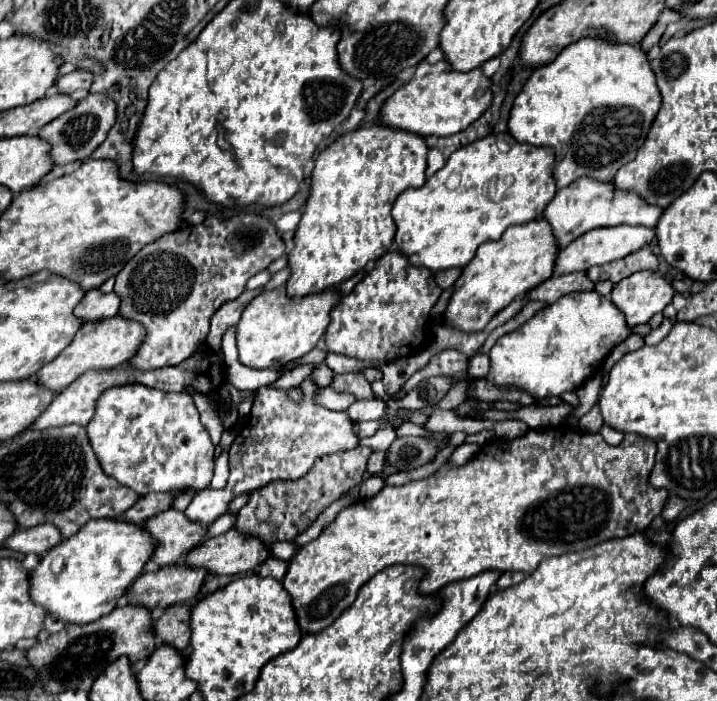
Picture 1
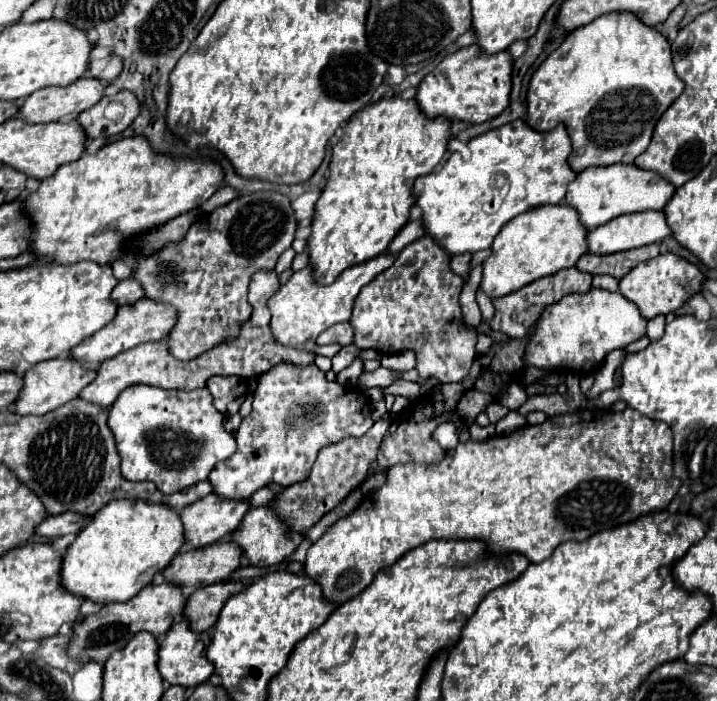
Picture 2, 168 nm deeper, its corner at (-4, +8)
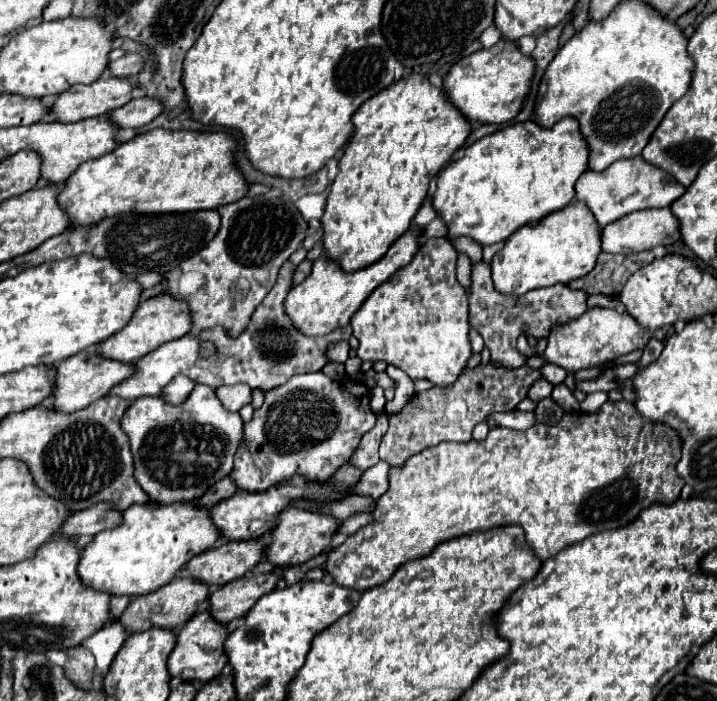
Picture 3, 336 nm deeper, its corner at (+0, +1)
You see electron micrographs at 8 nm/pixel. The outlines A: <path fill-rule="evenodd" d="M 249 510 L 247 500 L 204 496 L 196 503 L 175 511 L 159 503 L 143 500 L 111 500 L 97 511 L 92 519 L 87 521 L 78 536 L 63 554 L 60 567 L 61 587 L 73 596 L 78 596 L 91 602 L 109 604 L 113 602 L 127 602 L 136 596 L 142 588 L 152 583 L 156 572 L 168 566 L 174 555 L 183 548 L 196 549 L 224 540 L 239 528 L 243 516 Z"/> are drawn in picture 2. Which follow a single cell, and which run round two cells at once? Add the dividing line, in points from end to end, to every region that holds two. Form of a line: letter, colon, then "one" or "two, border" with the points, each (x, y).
A: two, border (179, 511), (178, 517), (184, 532), (184, 547)

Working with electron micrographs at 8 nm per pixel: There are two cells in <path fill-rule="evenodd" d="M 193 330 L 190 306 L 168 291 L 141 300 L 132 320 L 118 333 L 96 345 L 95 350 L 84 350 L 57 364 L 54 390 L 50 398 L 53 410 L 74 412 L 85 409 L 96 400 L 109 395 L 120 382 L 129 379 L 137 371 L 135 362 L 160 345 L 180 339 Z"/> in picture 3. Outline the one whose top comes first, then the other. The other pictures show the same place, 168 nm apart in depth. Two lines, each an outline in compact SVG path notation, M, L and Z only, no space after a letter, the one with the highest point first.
M164 291L151 299L142 299L128 325L105 339L103 343L96 345L95 350L100 355L106 356L107 359L135 364L160 345L180 339L191 330L193 330L193 322L188 303L183 299L177 299L170 292Z
M84 350L71 358L57 364L57 374L54 381L54 390L50 398L53 410L74 412L85 409L96 400L109 395L120 382L129 379L137 371L136 365L115 359L107 359L96 350Z

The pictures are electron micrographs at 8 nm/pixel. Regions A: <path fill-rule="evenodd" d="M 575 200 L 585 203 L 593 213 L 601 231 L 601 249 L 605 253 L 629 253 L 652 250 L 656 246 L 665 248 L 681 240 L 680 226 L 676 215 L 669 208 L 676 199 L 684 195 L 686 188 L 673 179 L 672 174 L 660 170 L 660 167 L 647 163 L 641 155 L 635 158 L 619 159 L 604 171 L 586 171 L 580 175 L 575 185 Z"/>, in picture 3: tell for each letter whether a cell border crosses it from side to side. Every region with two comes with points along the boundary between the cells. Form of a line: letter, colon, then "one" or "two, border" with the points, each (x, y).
A: two, border (668, 208), (634, 210), (615, 221), (609, 222), (602, 228)

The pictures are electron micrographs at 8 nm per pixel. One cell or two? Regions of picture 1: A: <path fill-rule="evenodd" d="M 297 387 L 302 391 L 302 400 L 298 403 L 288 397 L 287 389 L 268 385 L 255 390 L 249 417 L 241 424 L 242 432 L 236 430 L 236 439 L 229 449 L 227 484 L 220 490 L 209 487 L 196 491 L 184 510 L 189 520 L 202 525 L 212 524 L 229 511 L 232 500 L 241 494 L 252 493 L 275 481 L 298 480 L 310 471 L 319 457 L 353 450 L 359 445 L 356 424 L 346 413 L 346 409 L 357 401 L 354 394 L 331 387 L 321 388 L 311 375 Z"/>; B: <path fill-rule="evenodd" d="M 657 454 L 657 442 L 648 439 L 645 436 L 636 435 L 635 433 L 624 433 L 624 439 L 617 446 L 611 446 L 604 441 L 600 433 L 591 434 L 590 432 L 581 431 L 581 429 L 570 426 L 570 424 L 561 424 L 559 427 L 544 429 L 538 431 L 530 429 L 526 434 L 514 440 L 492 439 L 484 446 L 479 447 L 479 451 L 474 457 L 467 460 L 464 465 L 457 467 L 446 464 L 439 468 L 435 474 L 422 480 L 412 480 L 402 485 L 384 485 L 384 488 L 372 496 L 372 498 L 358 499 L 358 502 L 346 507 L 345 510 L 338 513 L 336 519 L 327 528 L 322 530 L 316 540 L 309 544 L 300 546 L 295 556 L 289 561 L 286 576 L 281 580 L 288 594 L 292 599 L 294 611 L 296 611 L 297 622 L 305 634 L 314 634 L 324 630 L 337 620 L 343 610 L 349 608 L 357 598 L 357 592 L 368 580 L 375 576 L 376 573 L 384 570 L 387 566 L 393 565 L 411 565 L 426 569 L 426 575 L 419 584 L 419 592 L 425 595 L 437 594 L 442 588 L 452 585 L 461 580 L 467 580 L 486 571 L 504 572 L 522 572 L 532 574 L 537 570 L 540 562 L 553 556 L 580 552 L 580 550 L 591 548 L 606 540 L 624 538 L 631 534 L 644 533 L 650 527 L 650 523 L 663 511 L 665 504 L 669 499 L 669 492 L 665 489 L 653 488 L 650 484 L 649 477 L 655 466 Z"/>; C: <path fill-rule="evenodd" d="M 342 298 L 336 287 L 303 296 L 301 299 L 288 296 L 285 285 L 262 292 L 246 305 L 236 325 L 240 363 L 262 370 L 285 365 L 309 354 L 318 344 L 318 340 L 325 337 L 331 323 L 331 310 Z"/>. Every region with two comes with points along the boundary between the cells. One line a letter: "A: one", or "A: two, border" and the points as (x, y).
A: two, border (319, 387), (314, 396), (318, 403), (329, 409), (345, 411)
B: one
C: one

